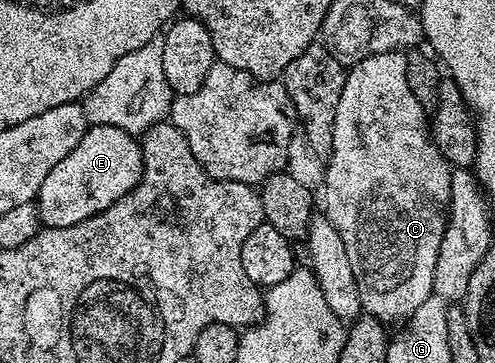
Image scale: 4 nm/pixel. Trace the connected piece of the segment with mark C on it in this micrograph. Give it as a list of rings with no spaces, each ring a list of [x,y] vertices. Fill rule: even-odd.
[[[390,50],[380,54],[371,54],[365,60],[361,60],[356,66],[346,71],[347,79],[345,88],[341,88],[341,100],[337,100],[337,116],[333,116],[333,148],[331,157],[326,163],[323,172],[323,206],[325,215],[332,222],[333,227],[340,233],[341,241],[345,244],[345,253],[348,256],[349,265],[353,270],[353,278],[360,292],[360,304],[362,313],[372,318],[378,318],[384,324],[402,323],[410,318],[421,304],[431,294],[433,288],[433,276],[437,268],[437,252],[441,252],[441,240],[445,236],[451,206],[450,178],[452,166],[443,159],[443,153],[435,147],[429,133],[429,114],[421,104],[417,104],[417,96],[409,89],[409,80],[405,76],[405,64],[407,54],[403,50]]]

